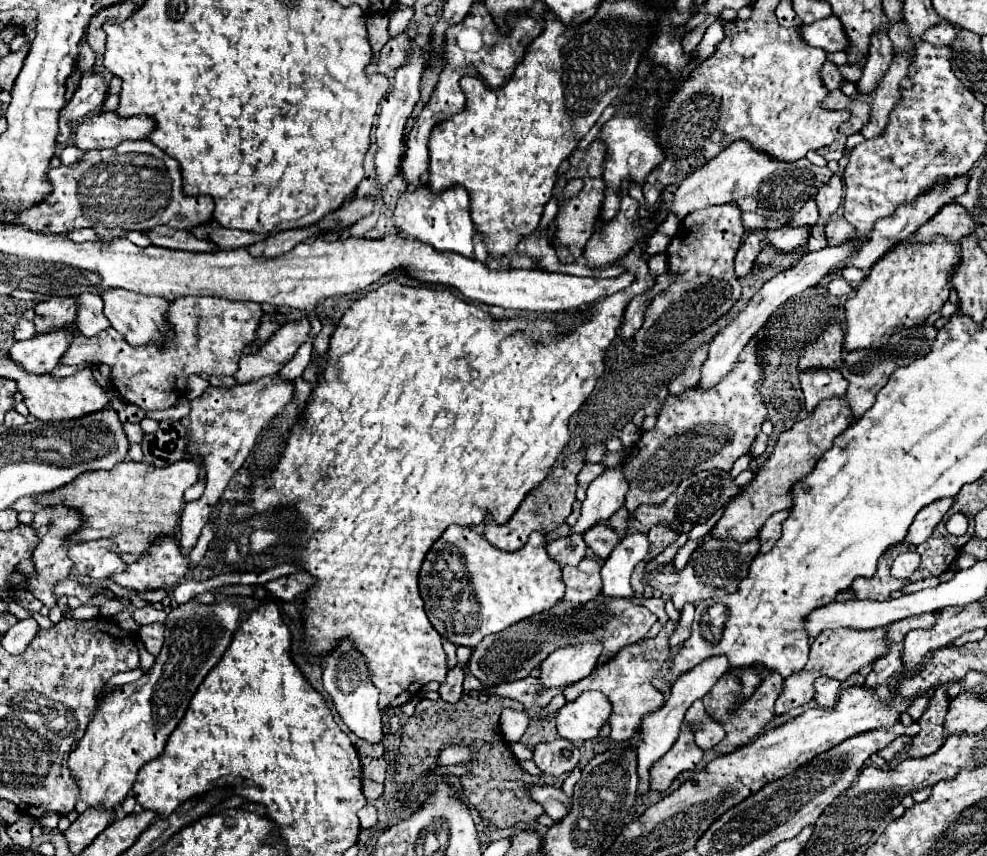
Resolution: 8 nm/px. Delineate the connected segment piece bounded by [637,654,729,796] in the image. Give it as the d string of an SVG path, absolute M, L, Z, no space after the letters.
M721 654L721 656L711 656L711 658L705 658L703 662L699 662L695 668L691 668L687 674L681 674L673 686L671 686L671 694L669 698L665 700L665 704L653 712L647 712L643 716L643 722L641 722L641 730L639 730L639 744L637 744L637 756L639 756L639 796L645 796L649 790L651 790L651 766L669 752L669 748L673 746L673 742L677 740L679 736L679 730L681 730L681 722L683 722L683 716L687 712L687 708L697 700L697 698L703 698L711 688L713 684L729 670L729 660Z

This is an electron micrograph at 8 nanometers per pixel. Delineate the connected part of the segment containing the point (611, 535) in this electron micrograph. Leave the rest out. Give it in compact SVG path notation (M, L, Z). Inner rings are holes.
M599 522L593 528L589 528L583 538L597 558L607 558L611 554L613 546L619 542L615 530L607 522Z

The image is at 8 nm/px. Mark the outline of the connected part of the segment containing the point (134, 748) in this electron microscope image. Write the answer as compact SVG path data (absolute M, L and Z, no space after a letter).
M191 598L179 604L167 614L163 650L151 670L145 672L141 680L115 686L111 692L97 698L97 708L85 736L67 762L81 788L79 798L87 806L103 802L107 808L117 808L117 804L125 800L139 768L163 752L169 734L185 716L199 684L231 644L239 614L239 606L229 600L201 604Z

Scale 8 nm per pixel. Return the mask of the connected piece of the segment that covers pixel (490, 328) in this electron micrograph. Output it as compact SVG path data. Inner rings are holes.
M641 236L635 244L633 250L629 250L625 256L621 256L615 266L623 266L627 272L635 276L633 284L619 290L611 298L605 298L601 302L595 302L587 314L579 318L579 322L565 330L561 328L553 318L539 320L539 318L503 318L497 320L489 312L483 312L479 306L469 304L457 296L453 296L451 290L433 290L433 288L423 288L423 286L403 286L397 280L389 280L377 290L367 292L363 298L355 300L351 308L343 314L343 318L337 324L337 330L331 336L331 344L327 350L327 362L325 362L325 372L319 378L317 386L313 388L313 394L307 402L305 414L301 416L301 422L293 426L287 448L273 470L271 478L261 478L253 484L253 496L249 506L237 506L235 516L243 518L251 512L267 512L273 506L281 502L293 504L305 520L305 534L299 540L299 546L303 548L299 558L301 566L315 576L319 582L311 586L305 594L305 610L303 622L305 622L305 650L311 662L317 658L325 658L327 652L331 652L341 638L351 638L353 644L357 646L359 652L369 662L371 678L373 684L381 690L379 694L379 708L399 708L407 700L411 700L423 684L429 680L445 682L447 678L447 654L443 650L443 638L439 632L431 626L423 602L419 596L419 586L417 586L417 576L421 562L433 542L445 532L447 526L459 524L459 526L477 526L485 520L485 512L489 510L497 522L509 520L509 516L517 510L517 506L523 502L525 494L539 486L549 470L553 468L557 456L561 454L563 446L569 442L569 418L573 416L575 410L581 408L581 404L587 400L591 390L595 388L597 378L605 370L605 352L611 344L611 340L617 336L617 328L623 322L623 312L629 304L629 300L645 290L649 290L655 284L655 276L649 272L649 258L645 256L645 248L651 236Z

